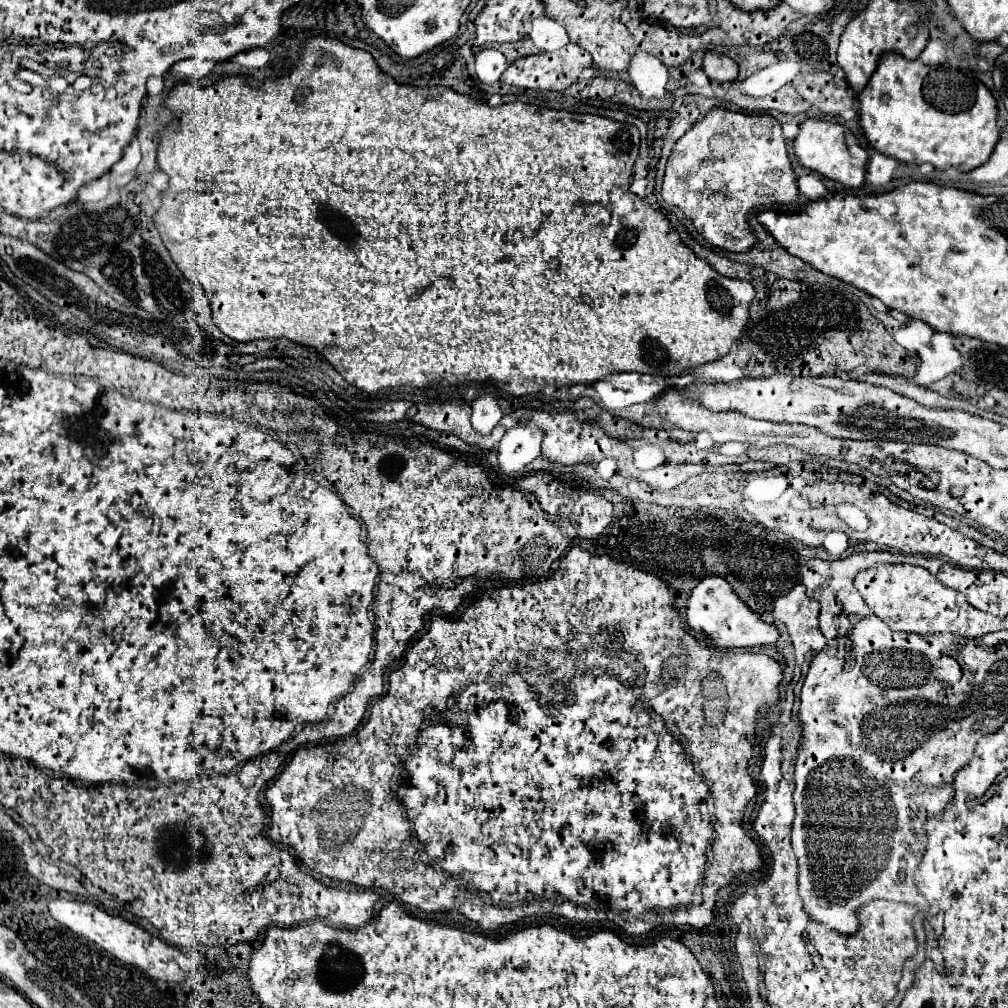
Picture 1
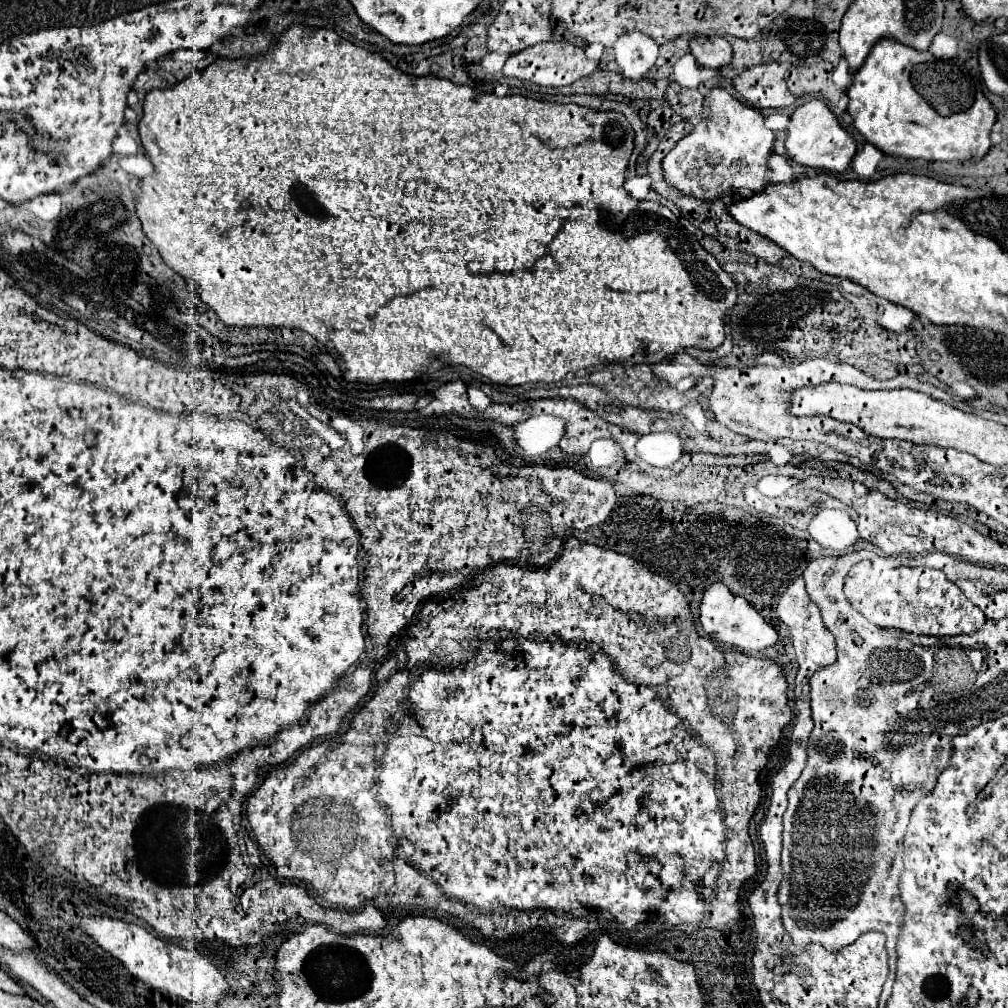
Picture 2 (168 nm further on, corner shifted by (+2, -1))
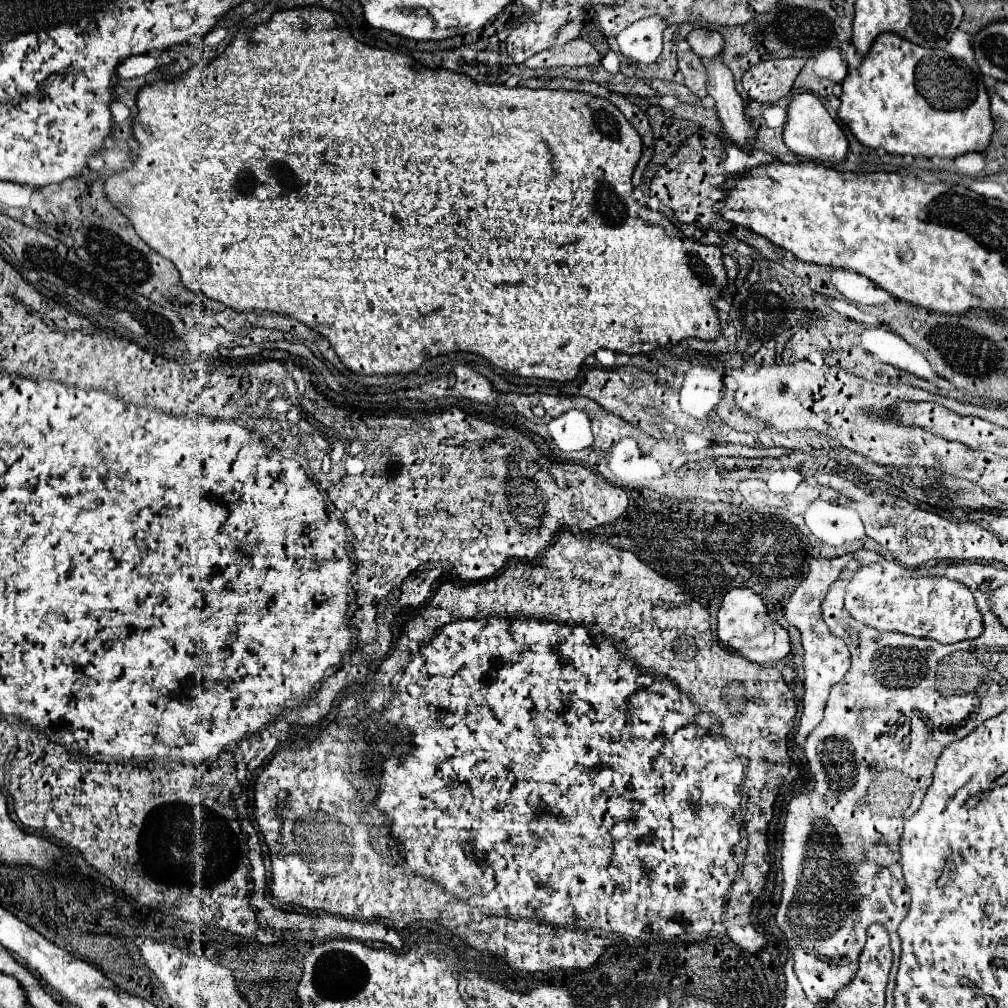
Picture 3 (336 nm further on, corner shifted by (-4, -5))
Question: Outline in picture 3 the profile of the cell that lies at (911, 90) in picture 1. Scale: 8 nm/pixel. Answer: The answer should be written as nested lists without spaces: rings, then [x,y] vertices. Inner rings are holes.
[[[882,33],[876,37],[872,49],[862,57],[860,65],[856,69],[848,69],[846,79],[842,81],[842,95],[840,95],[840,109],[838,109],[838,117],[840,121],[854,133],[854,137],[870,149],[886,149],[892,155],[912,155],[912,157],[958,157],[970,151],[984,151],[990,145],[992,133],[994,133],[994,121],[992,121],[992,113],[990,113],[990,101],[988,101],[988,93],[986,87],[982,83],[982,77],[978,73],[974,73],[968,65],[954,61],[952,57],[948,57],[948,53],[940,51],[940,49],[926,49],[920,47],[916,43],[910,43],[906,39],[900,39],[896,33]],[[922,61],[922,81],[928,79],[928,99],[918,91],[916,87],[916,65]]]

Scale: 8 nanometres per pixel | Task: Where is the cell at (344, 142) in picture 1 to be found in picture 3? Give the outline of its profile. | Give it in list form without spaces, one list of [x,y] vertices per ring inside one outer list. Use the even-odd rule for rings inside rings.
[[[296,7],[288,11],[278,11],[272,15],[268,23],[258,25],[256,29],[240,29],[232,43],[226,47],[226,51],[218,57],[214,57],[206,67],[194,65],[190,71],[168,79],[168,81],[154,81],[138,91],[136,97],[138,115],[132,121],[132,133],[138,141],[138,155],[134,159],[132,169],[118,171],[104,183],[104,195],[114,207],[128,217],[128,221],[134,225],[134,231],[162,257],[170,259],[178,273],[182,283],[196,291],[204,293],[206,297],[220,301],[236,311],[274,311],[280,315],[296,317],[298,321],[306,323],[308,327],[316,329],[320,335],[324,335],[330,345],[334,347],[340,361],[354,373],[362,375],[392,375],[392,373],[408,373],[420,367],[426,359],[452,353],[452,351],[468,351],[478,353],[486,359],[490,359],[492,365],[520,377],[544,377],[554,381],[572,381],[582,361],[588,355],[594,355],[598,349],[610,349],[614,353],[652,353],[656,347],[668,347],[678,345],[682,339],[688,337],[700,337],[700,339],[716,339],[720,335],[720,323],[716,309],[712,305],[714,299],[722,297],[726,287],[726,271],[722,265],[722,251],[718,245],[702,245],[694,239],[688,239],[676,225],[672,225],[660,211],[652,211],[648,207],[642,207],[632,197],[632,171],[642,155],[642,139],[638,131],[626,121],[626,117],[620,113],[616,105],[612,105],[608,99],[594,97],[590,93],[580,91],[552,91],[552,89],[528,89],[528,87],[504,87],[504,85],[482,85],[472,81],[464,73],[454,73],[446,69],[428,69],[420,63],[416,63],[412,57],[390,51],[390,49],[376,49],[368,47],[360,41],[356,41],[350,33],[350,27],[346,19],[330,9],[322,7]]]

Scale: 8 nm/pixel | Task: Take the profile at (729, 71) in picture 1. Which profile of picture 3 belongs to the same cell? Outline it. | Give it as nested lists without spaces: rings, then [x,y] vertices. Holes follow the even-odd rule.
[[[694,29],[688,33],[686,41],[690,43],[692,51],[702,59],[712,59],[712,57],[720,55],[724,49],[722,35],[718,31],[710,31],[710,29]]]

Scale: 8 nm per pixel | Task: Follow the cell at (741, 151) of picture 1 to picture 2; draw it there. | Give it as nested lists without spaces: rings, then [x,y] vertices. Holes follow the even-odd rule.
[[[716,87],[704,99],[702,121],[664,157],[664,181],[700,203],[712,203],[738,193],[742,187],[760,193],[770,183],[768,159],[774,153],[774,141],[776,135],[764,125],[764,115],[758,109],[742,105],[730,93]]]

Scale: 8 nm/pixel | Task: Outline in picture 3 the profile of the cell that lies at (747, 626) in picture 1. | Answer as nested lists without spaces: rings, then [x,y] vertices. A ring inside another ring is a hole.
[[[732,589],[724,595],[722,607],[718,611],[718,639],[732,651],[760,665],[780,661],[790,653],[788,631],[782,629],[778,623],[774,631],[774,621],[770,619],[762,597],[756,595],[752,589]]]

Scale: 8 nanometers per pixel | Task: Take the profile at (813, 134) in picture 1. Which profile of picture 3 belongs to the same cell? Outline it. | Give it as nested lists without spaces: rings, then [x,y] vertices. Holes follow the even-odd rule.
[[[798,93],[788,105],[788,121],[784,125],[784,143],[796,155],[806,155],[814,161],[840,163],[848,153],[848,139],[840,125],[830,117],[822,101],[812,93]]]

